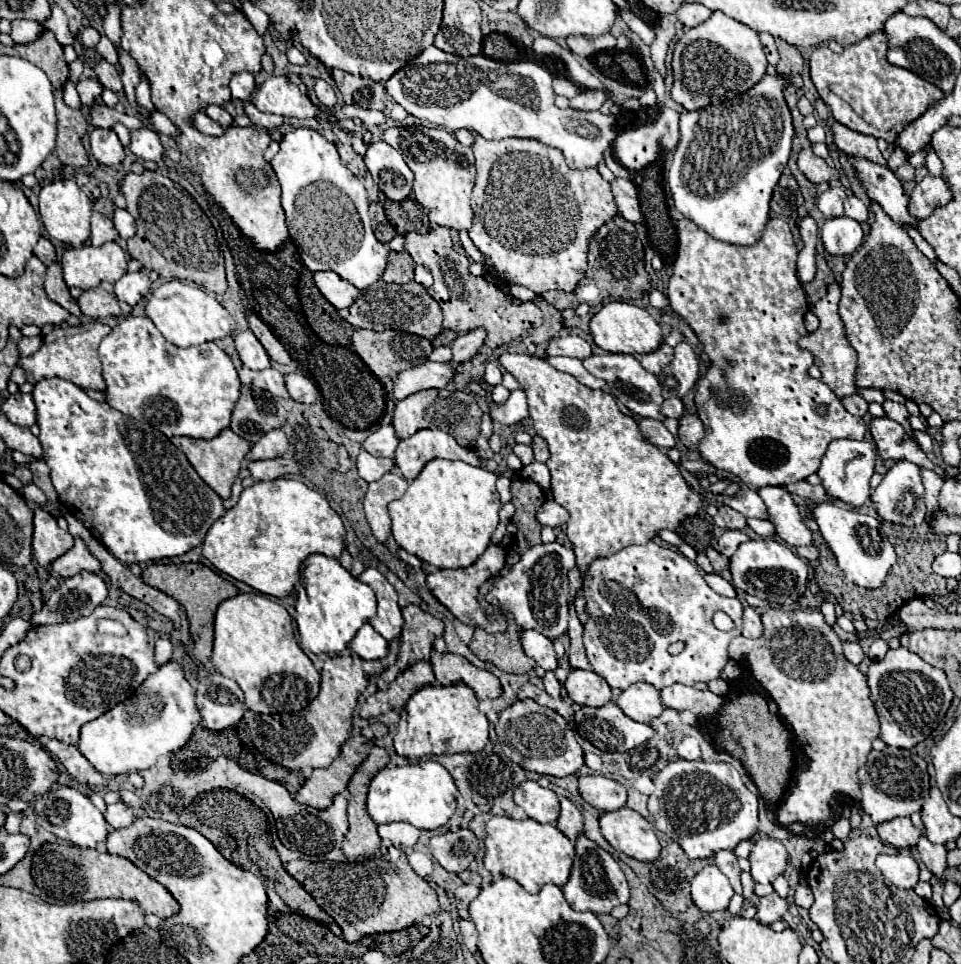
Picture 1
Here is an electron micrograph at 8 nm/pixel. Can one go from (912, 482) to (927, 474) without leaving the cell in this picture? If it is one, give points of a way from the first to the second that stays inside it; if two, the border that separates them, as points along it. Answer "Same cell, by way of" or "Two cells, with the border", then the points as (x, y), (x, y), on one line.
Two cells, with the border (921, 466), (920, 471), (922, 476), (922, 483), (925, 487), (925, 504), (927, 507), (925, 521)

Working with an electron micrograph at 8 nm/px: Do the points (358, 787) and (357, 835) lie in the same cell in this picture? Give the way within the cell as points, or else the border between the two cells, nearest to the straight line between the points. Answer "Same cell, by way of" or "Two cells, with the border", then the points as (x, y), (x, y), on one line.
Same cell, by way of (359, 812)

